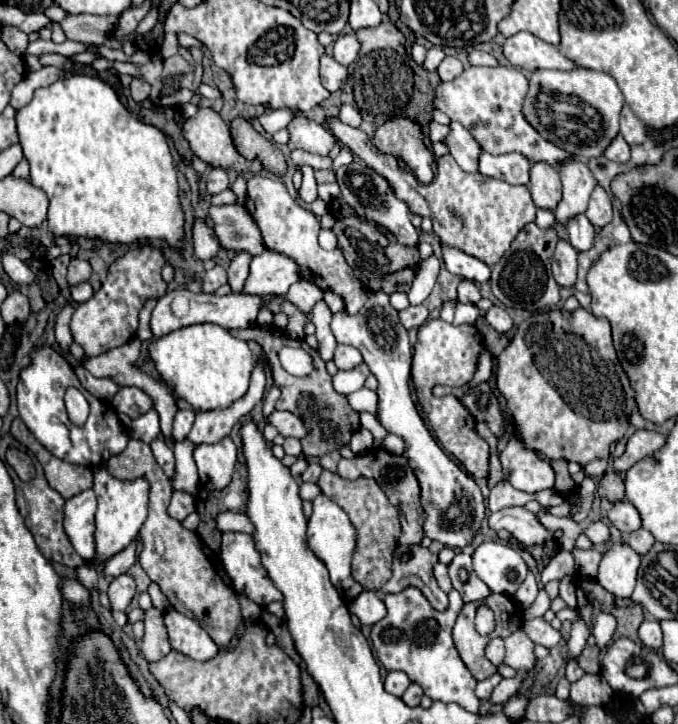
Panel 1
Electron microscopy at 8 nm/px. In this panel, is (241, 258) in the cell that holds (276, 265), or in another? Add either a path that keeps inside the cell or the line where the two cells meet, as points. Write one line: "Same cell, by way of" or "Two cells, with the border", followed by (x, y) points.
Two cells, with the border (242, 293), (242, 291), (244, 290), (245, 282), (247, 281), (247, 278), (250, 274), (250, 265), (252, 262), (252, 257)

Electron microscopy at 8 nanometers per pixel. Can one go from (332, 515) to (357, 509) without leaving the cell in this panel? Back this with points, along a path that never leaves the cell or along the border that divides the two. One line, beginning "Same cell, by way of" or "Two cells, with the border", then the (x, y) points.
Two cells, with the border (321, 493), (328, 496), (335, 504), (341, 506), (347, 512), (353, 526), (356, 528), (357, 545), (352, 559), (352, 575), (364, 589)

